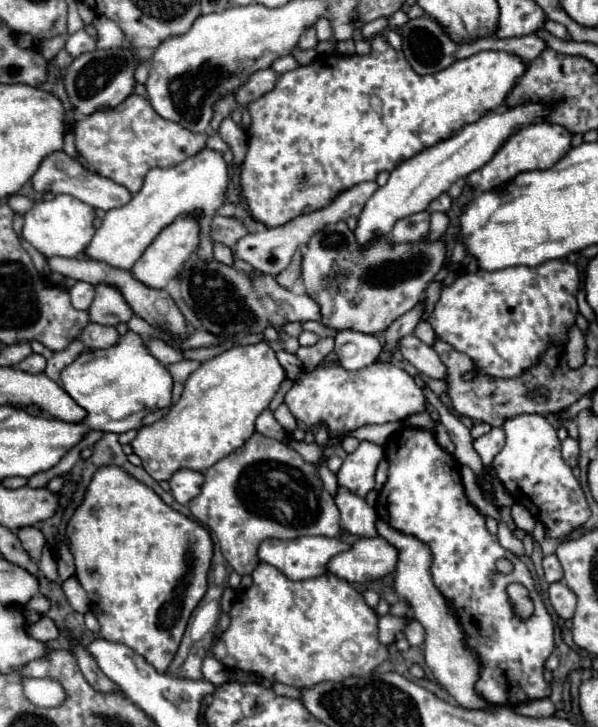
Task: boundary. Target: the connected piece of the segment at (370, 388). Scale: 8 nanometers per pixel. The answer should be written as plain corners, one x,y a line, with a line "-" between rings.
325,361
313,371
303,371
289,393
285,403
293,417
305,425
325,425
331,437
341,437
363,425
405,421
415,413
425,411
425,395
413,377
393,363
373,363
359,371
343,369
335,361

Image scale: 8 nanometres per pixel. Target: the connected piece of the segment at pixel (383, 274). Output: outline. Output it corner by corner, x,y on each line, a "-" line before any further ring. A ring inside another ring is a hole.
339,221
323,227
307,241
301,277
307,295
321,305
325,327
375,335
421,301
423,291
441,271
443,261
443,241
429,243
427,239
409,245
391,245
387,237
379,237
365,251
359,251
355,235
345,221

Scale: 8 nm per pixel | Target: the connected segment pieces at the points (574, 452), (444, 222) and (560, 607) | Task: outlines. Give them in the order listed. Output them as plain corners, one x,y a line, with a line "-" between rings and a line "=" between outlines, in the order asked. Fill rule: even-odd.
567,437
567,439
563,441
563,445
561,445
561,451
563,451
565,463
571,465
571,467
575,467
575,465
577,465
577,459
579,459
579,443
577,443
575,439
=
431,213
431,229
429,229
429,241
437,241
445,229
449,227
449,219
445,213
=
557,581
557,583
551,583
549,587
549,601
555,609
555,613
563,619
571,619
573,613
575,613
575,605
577,605
577,597
571,589
567,589
565,583

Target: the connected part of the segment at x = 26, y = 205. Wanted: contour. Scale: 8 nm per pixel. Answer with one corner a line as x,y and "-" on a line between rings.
21,195
9,197
9,207
11,207
15,213
19,213
19,215
25,215
27,209
31,209
35,203
37,203
37,201
27,199
27,197
21,197

